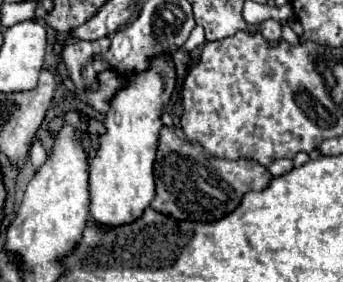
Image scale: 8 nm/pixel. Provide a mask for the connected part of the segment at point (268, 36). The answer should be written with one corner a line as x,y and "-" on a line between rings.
268,19
268,21
264,21
262,25
260,25
260,31
262,31
262,37
266,39
266,43
268,45
278,45
278,41
282,39
282,25
278,23
278,21
274,21
274,19

